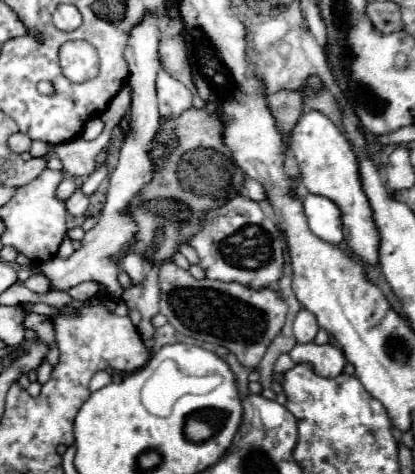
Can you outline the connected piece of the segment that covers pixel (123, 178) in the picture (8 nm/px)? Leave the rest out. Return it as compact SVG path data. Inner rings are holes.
M147 16L141 24L137 24L129 36L127 48L125 48L125 58L129 64L129 86L131 86L131 132L125 138L123 146L121 146L121 156L119 156L119 164L111 176L111 186L109 186L109 194L105 200L105 206L99 214L99 222L95 228L91 228L89 232L85 232L83 240L81 240L81 248L75 250L69 258L59 258L53 256L51 260L41 262L41 270L43 274L49 278L51 290L57 292L67 292L69 288L87 282L87 280L95 280L99 284L105 286L105 290L115 296L121 298L123 294L123 286L117 280L119 274L119 254L123 254L123 250L129 246L129 242L135 236L135 222L129 216L129 200L141 190L143 184L149 182L149 176L153 172L153 160L149 156L151 152L151 138L155 136L155 130L161 122L161 116L157 112L157 98L155 98L155 78L157 72L161 70L159 64L159 26L157 26L157 16Z

